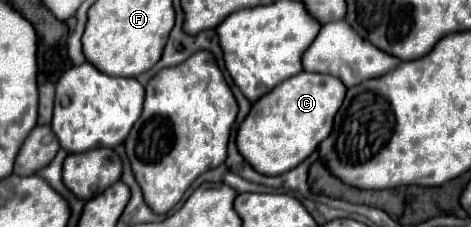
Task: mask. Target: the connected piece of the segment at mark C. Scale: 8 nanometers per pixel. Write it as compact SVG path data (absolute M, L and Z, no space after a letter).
M300 72L284 80L276 90L264 94L254 102L254 108L238 128L238 150L256 172L266 176L278 176L296 168L306 160L324 138L332 132L332 122L340 102L344 102L346 86L332 76Z

